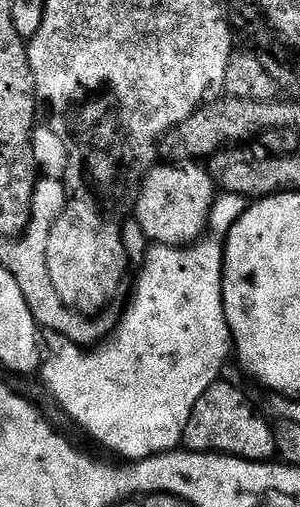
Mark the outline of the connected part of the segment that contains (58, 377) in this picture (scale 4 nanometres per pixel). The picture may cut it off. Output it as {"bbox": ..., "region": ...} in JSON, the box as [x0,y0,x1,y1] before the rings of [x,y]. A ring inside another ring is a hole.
{"bbox":[40,193,246,460],"region":[[[221,193],[216,201],[212,203],[208,229],[199,242],[190,246],[161,246],[159,244],[151,247],[148,259],[136,278],[136,291],[132,294],[132,303],[116,330],[112,339],[105,339],[95,347],[83,348],[74,345],[72,341],[66,340],[60,334],[51,334],[46,340],[46,353],[41,363],[40,377],[42,376],[49,392],[54,396],[59,406],[76,422],[81,428],[100,445],[120,455],[124,460],[135,460],[138,458],[149,458],[155,454],[164,454],[167,450],[175,450],[184,441],[186,424],[190,420],[190,412],[194,412],[194,404],[202,400],[202,396],[216,382],[221,381],[224,365],[228,362],[228,354],[233,353],[234,343],[232,341],[232,330],[228,327],[228,317],[224,311],[224,239],[227,238],[230,228],[244,215],[246,199],[241,194]]]}

